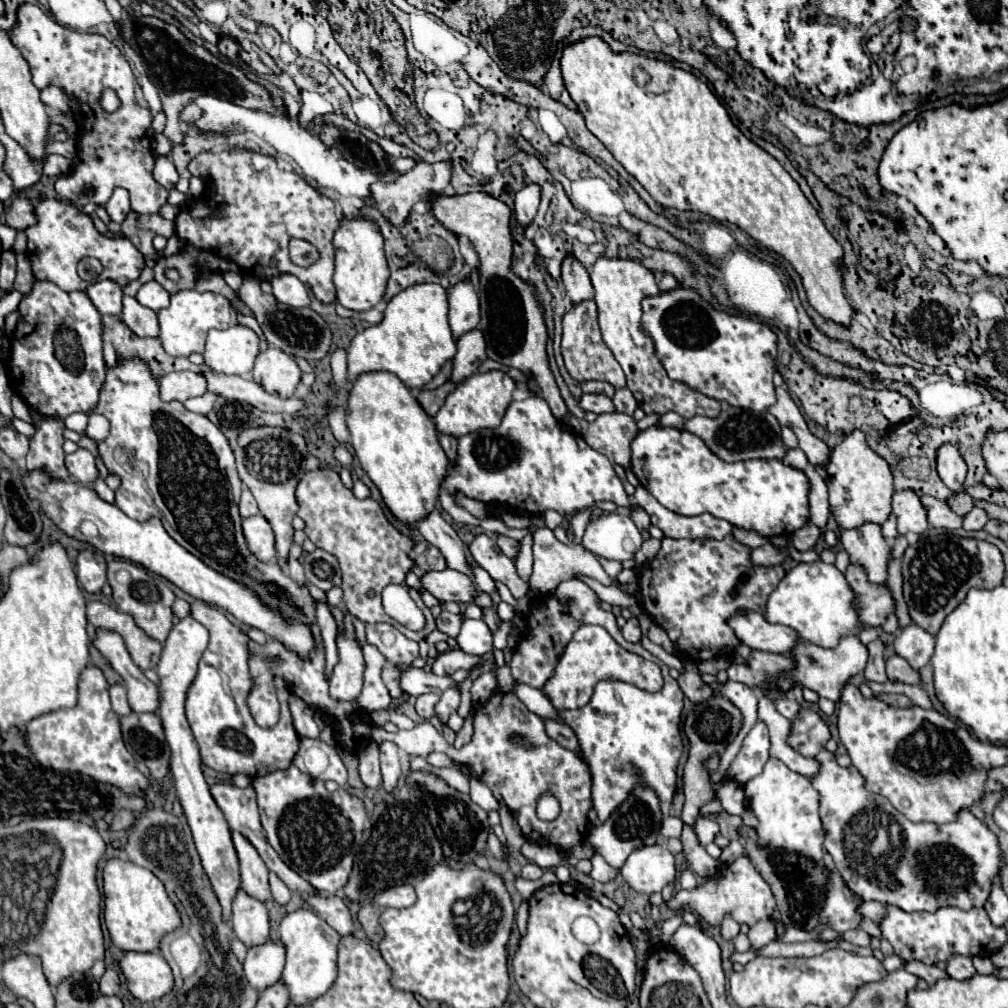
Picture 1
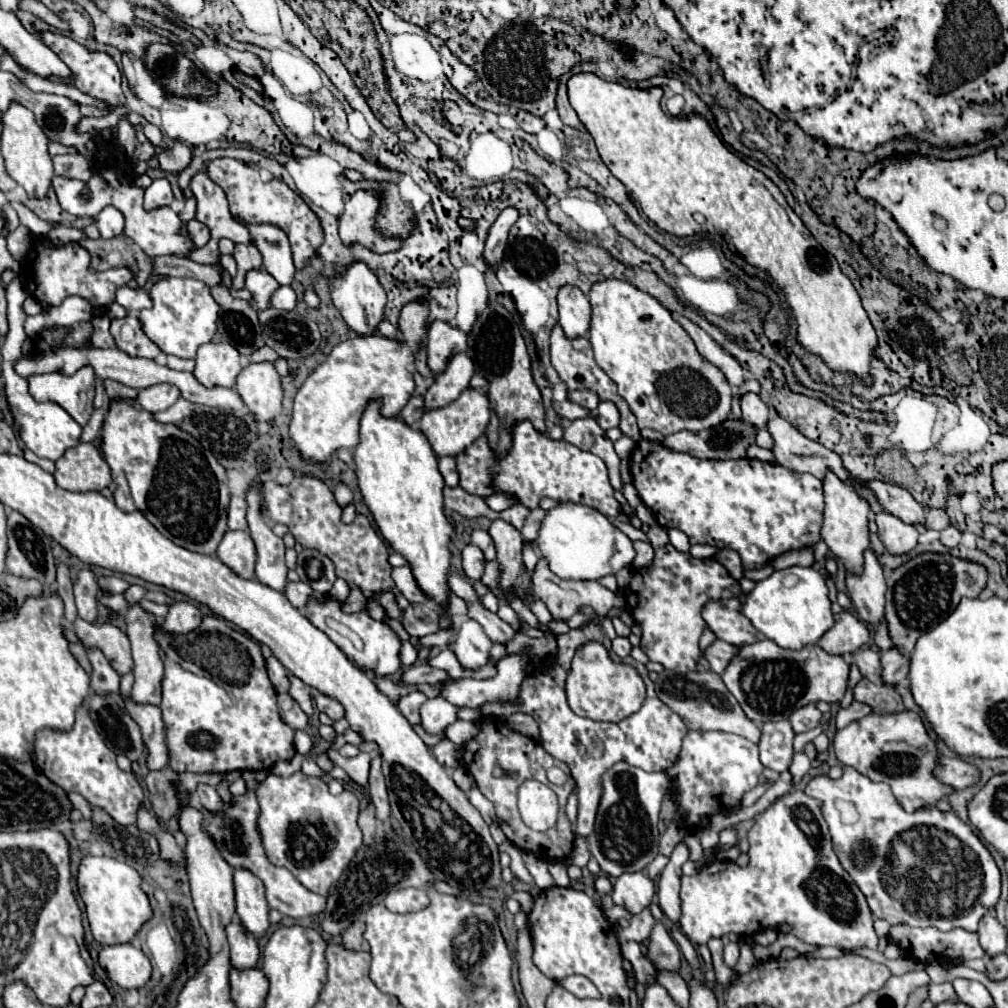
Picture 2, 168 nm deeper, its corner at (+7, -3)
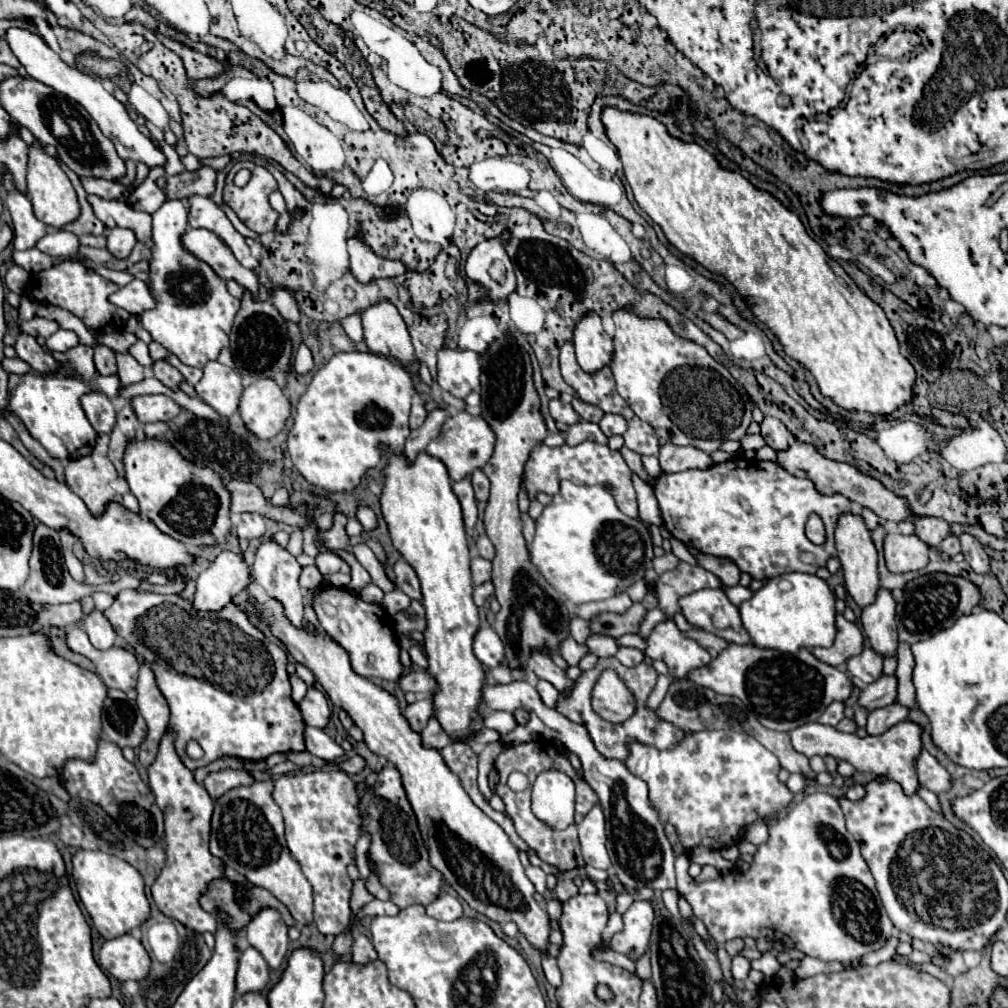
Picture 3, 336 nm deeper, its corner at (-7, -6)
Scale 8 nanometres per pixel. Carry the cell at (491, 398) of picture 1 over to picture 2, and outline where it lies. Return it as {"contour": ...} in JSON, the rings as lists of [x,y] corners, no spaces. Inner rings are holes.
{"contour":[[[465,389],[447,407],[425,413],[421,417],[421,433],[427,437],[437,457],[457,457],[461,451],[465,451],[475,439],[479,439],[485,433],[487,423],[489,423],[489,399],[485,397],[483,391]]]}

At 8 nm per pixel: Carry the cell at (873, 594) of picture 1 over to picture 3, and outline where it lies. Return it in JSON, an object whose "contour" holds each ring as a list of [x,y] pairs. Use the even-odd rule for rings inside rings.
{"contour":[[[839,614],[837,616],[837,636],[835,636],[833,646],[813,648],[811,652],[825,664],[831,664],[835,668],[845,668],[845,662],[851,656],[857,656],[859,652],[863,652],[863,642],[865,642],[865,636],[859,630],[859,626],[855,622],[845,620]]]}

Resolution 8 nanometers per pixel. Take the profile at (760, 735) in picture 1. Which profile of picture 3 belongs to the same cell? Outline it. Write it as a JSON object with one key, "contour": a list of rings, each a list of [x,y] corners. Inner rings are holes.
{"contour":[[[703,730],[687,734],[681,744],[673,750],[657,750],[643,744],[631,744],[631,754],[625,766],[649,784],[649,798],[655,808],[659,808],[661,820],[677,828],[679,840],[685,850],[695,846],[723,848],[741,842],[745,826],[757,820],[775,818],[775,814],[793,800],[793,794],[785,784],[779,782],[777,774],[781,770],[779,760],[761,746],[753,736],[735,730]]]}

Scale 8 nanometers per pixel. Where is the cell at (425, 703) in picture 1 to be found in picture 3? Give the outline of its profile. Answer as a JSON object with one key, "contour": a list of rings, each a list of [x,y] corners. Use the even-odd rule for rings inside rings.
{"contour":[[[423,698],[405,708],[405,716],[415,732],[421,732],[427,726],[427,720],[433,716],[433,700]]]}

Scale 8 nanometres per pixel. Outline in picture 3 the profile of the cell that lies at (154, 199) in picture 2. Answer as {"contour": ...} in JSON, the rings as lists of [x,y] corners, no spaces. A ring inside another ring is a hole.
{"contour":[[[165,200],[159,210],[153,212],[153,240],[155,248],[153,258],[151,258],[151,294],[157,302],[153,310],[147,310],[141,314],[143,326],[151,334],[155,342],[165,346],[171,354],[175,354],[183,364],[203,368],[209,360],[215,360],[221,352],[223,346],[229,344],[229,332],[233,326],[233,318],[239,310],[239,300],[227,292],[225,282],[201,260],[197,260],[193,254],[189,254],[181,246],[181,234],[187,228],[187,208],[183,206],[181,200]]]}

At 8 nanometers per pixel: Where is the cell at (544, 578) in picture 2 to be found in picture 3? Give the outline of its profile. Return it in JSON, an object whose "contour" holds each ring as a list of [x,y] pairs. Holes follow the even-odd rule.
{"contour":[[[575,614],[575,616],[571,618],[571,636],[573,636],[579,644],[585,642],[585,638],[587,638],[587,624],[591,624],[591,620],[595,620],[595,616],[589,618],[589,620],[585,620],[585,618],[581,618],[579,614]]]}

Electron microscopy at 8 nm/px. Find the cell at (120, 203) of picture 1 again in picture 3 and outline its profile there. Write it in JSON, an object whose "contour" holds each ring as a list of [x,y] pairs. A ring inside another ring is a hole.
{"contour":[[[115,226],[109,230],[107,248],[115,258],[127,258],[131,248],[135,246],[135,242],[137,242],[137,238],[135,238],[135,232],[131,232],[131,228]]]}

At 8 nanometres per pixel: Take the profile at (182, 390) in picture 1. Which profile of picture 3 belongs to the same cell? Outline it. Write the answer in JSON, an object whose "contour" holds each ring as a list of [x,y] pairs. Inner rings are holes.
{"contour":[[[157,394],[157,396],[135,396],[131,400],[131,406],[141,422],[159,422],[159,420],[173,420],[181,406],[171,400],[169,396]]]}

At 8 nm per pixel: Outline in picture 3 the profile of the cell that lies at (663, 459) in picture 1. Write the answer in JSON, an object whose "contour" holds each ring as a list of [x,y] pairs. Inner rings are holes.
{"contour":[[[731,458],[721,464],[713,464],[707,470],[687,470],[677,474],[661,474],[655,478],[655,496],[663,514],[665,528],[683,544],[697,548],[703,554],[721,556],[733,560],[741,572],[749,572],[753,578],[775,578],[789,572],[815,574],[817,568],[825,566],[829,556],[835,556],[833,530],[841,512],[851,512],[853,504],[845,496],[821,494],[815,484],[807,478],[797,478],[783,470],[777,462]],[[811,514],[817,514],[827,528],[827,542],[815,546],[805,536],[805,524]],[[805,556],[813,556],[813,562],[805,562]]]}

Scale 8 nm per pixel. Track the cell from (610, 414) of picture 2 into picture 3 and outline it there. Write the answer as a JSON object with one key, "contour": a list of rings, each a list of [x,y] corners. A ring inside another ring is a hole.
{"contour":[[[605,414],[599,422],[601,430],[605,432],[605,436],[613,436],[613,434],[623,434],[627,430],[627,420],[623,420],[623,416],[619,414]]]}

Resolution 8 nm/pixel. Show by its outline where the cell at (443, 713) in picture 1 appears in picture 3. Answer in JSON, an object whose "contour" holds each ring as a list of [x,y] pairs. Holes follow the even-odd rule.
{"contour":[[[435,716],[429,718],[429,724],[427,728],[421,732],[423,736],[423,744],[425,746],[431,746],[431,748],[445,748],[447,744],[451,744],[451,736],[447,736],[447,732],[443,732],[443,728],[439,728],[439,720],[435,720]]]}

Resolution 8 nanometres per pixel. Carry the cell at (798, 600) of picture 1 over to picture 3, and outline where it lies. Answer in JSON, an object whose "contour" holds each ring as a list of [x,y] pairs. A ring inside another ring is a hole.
{"contour":[[[793,572],[793,574],[771,578],[761,590],[753,594],[751,600],[739,606],[739,612],[741,612],[745,630],[749,632],[755,646],[759,648],[775,648],[779,652],[795,654],[801,648],[831,646],[837,632],[835,594],[829,588],[829,584],[815,574]],[[783,578],[793,584],[793,588],[787,592],[779,588],[779,582]]]}

